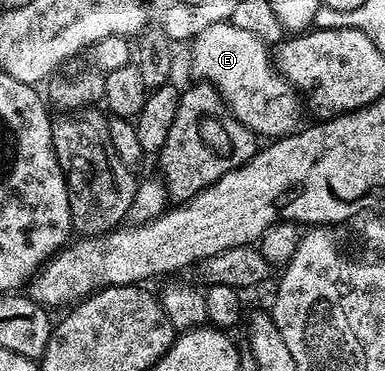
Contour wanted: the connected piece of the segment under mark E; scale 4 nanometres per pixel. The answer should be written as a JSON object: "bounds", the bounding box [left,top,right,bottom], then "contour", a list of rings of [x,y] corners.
{"bounds":[189,21,300,139],"contour":[[[222,21],[205,27],[205,31],[193,38],[189,48],[191,69],[199,76],[196,78],[219,92],[227,108],[246,129],[260,138],[267,137],[263,139],[278,139],[300,128],[300,94],[279,74],[272,50],[257,35],[233,27],[230,21]]]}

